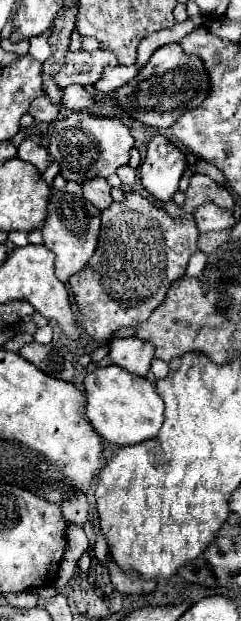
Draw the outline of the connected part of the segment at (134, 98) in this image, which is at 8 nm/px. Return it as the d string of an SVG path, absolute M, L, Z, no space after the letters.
M167 44L151 56L137 78L115 90L113 100L121 104L135 120L147 126L155 126L163 132L173 126L187 110L197 108L209 92L209 74L203 66L203 60L199 56L185 54L181 44Z

